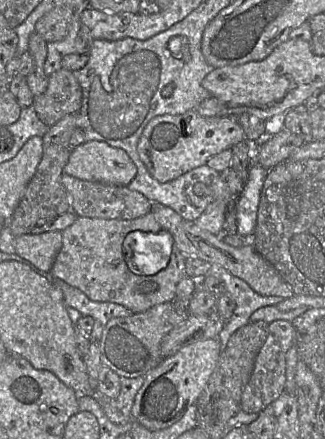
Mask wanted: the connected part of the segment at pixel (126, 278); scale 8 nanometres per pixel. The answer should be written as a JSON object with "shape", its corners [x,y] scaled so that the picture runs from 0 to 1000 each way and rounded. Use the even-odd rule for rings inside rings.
{"shape":[[[465,483],[403,501],[237,492],[231,506],[191,526],[191,563],[154,620],[169,633],[246,658],[283,686],[360,690],[415,715],[538,683],[545,647],[572,629],[572,592],[529,535],[495,517]]]}

